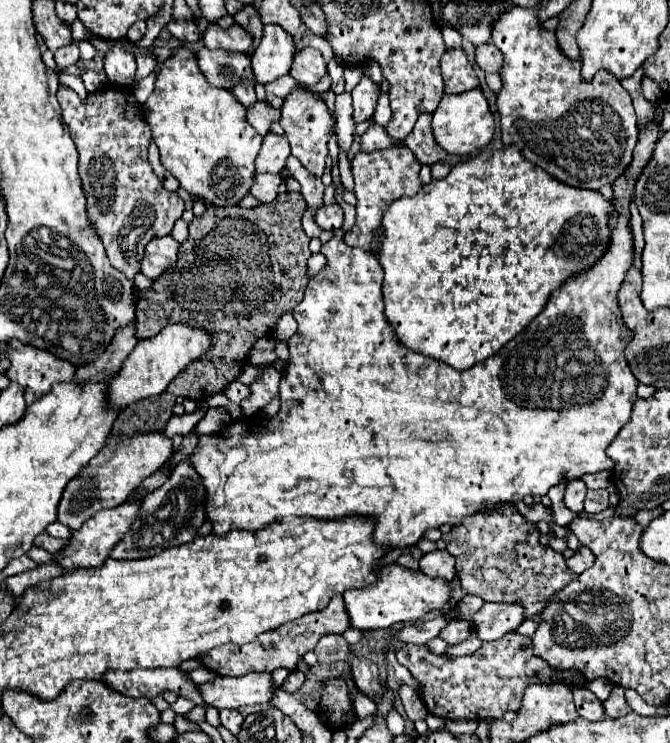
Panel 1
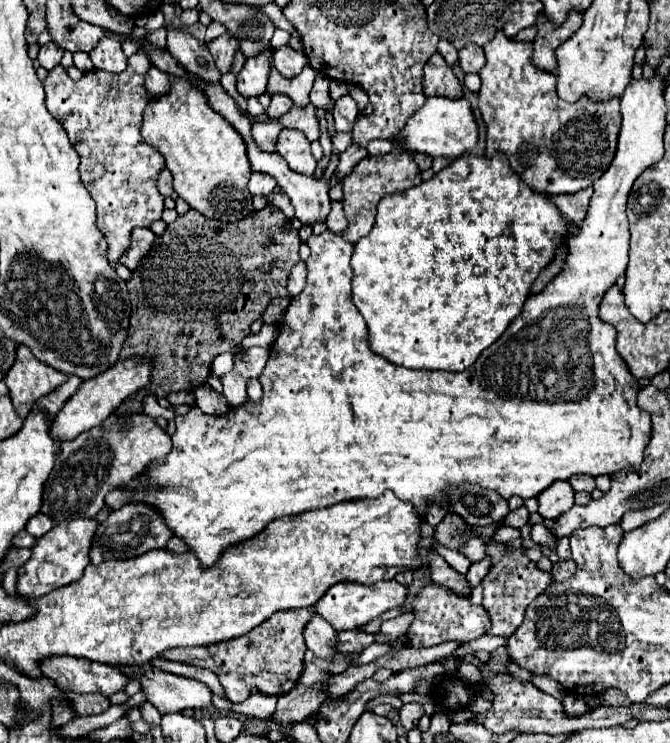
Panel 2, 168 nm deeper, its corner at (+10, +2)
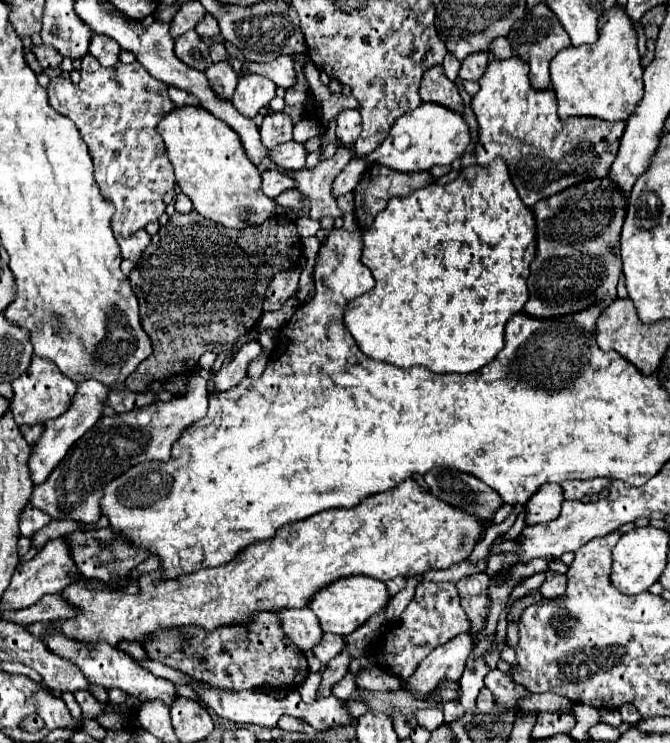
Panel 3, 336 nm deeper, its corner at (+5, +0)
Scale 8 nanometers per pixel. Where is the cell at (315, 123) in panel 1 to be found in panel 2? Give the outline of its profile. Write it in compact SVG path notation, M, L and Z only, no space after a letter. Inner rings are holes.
M282 130L280 144L276 142L276 152L288 162L288 166L296 172L304 172L306 176L316 172L316 160L310 152L310 142L302 132L296 130Z

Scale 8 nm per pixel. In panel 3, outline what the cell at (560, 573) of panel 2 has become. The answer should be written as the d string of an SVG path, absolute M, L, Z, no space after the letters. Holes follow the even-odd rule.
M547 570L545 572L547 578L543 582L543 586L539 588L543 598L557 598L557 596L563 596L565 594L565 588L567 588L567 576L565 574L559 574L559 572L553 572L553 570Z

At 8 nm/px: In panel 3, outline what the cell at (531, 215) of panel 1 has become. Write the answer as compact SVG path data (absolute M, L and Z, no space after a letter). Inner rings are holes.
M495 158L493 164L489 164L487 168L483 168L479 164L467 166L459 174L459 178L455 178L453 182L429 184L429 186L419 188L417 192L413 192L409 196L391 198L387 202L387 208L375 216L373 226L363 232L363 254L361 254L361 262L371 270L371 274L375 278L375 288L371 292L365 292L363 296L355 298L353 302L349 302L349 306L345 308L345 316L343 316L345 326L351 332L351 336L355 338L361 352L365 356L373 358L373 360L389 362L389 364L399 366L399 368L423 366L423 368L429 368L431 372L437 372L437 374L445 374L445 372L447 374L449 372L469 374L469 372L475 372L481 366L489 364L497 356L497 352L505 344L505 324L507 324L507 320L513 314L523 310L523 306L529 298L529 290L527 290L529 266L531 266L535 254L537 254L535 218L533 218L531 208L521 202L513 182L509 180L509 172L507 172L505 162L501 158Z

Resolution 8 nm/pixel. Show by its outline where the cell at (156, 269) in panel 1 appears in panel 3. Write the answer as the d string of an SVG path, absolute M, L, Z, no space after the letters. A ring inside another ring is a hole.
M139 230L137 234L129 236L129 238L121 238L117 240L119 246L121 246L121 254L125 260L131 260L131 262L137 262L137 258L141 258L145 246L149 246L151 242L151 236L145 232L145 230Z

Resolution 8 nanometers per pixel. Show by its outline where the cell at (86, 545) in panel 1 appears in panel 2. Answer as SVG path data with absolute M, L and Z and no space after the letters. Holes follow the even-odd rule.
M78 518L78 520L64 520L56 524L46 536L36 540L32 548L32 556L26 564L18 568L16 592L22 598L38 598L56 588L72 584L80 580L84 568L88 566L88 544L92 544L92 532L96 530L96 522L92 518Z

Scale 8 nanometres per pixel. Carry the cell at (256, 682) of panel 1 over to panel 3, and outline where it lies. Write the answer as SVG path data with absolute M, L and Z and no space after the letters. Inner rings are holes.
M47 634L43 638L43 642L49 646L49 650L53 650L57 656L61 658L67 658L71 660L73 664L77 664L83 674L87 676L89 682L97 684L97 686L103 686L103 688L121 688L125 690L129 696L135 696L139 698L141 702L149 702L149 700L161 700L165 702L165 706L173 706L173 702L179 698L177 694L177 688L173 682L165 680L165 678L157 678L153 676L149 670L145 670L135 658L131 658L127 652L115 648L115 646L109 646L105 642L99 642L99 644L79 644L71 638L65 638L63 634Z

